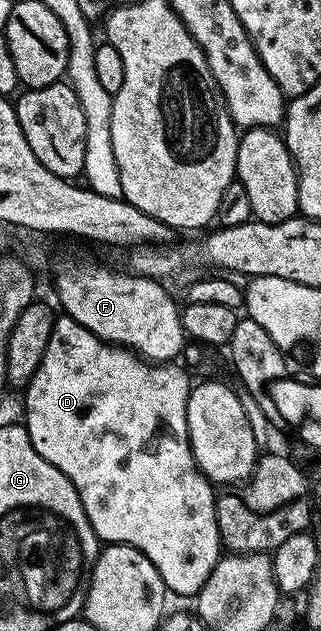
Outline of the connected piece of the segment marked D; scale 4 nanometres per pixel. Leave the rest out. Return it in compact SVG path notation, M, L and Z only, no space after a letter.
M59 317L56 318L53 325L53 333L49 333L49 345L45 349L45 357L41 357L41 365L37 369L37 373L33 373L33 377L27 383L25 388L27 396L24 397L23 403L27 406L25 426L33 441L33 449L37 449L37 453L41 453L41 457L45 457L45 461L49 461L49 465L61 469L61 473L65 473L65 477L69 477L69 481L73 481L73 489L77 489L77 493L81 497L85 517L89 517L89 525L93 525L93 533L96 537L104 544L124 543L145 553L145 557L149 557L149 561L153 561L157 573L161 573L161 581L165 581L168 592L172 596L191 595L191 597L195 597L205 585L205 581L209 581L209 573L213 573L217 561L221 558L221 544L217 529L217 513L215 512L217 491L211 480L204 478L199 467L196 466L191 453L191 442L187 436L187 402L191 396L192 386L193 379L182 366L176 365L174 362L153 363L142 359L141 356L136 355L133 351L128 351L125 347L116 347L113 343L106 343L103 339L98 339L96 335L89 333L89 329L85 329L85 325L77 325L77 321Z

